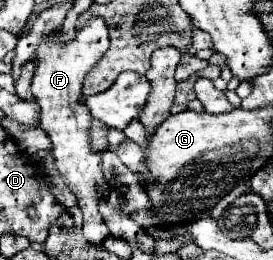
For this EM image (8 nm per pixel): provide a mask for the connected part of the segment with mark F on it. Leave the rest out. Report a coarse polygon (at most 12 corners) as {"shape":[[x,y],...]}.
{"shape":[[93,16],[69,42],[43,36],[31,92],[55,168],[91,244],[109,236],[101,156],[87,144],[83,76],[109,48]]}

